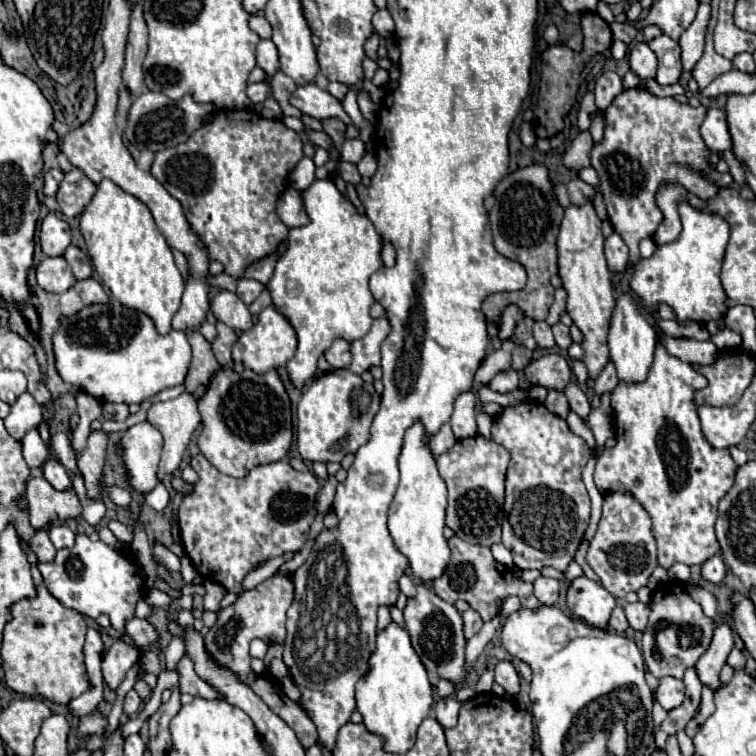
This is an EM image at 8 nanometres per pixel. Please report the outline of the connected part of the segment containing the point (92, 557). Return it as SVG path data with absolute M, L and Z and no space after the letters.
M86 534L76 536L76 544L72 548L58 550L54 562L38 564L38 568L44 576L46 588L60 604L90 618L106 614L114 630L124 630L124 624L134 618L138 600L142 600L146 594L144 576L132 550L116 550L102 540L90 540Z

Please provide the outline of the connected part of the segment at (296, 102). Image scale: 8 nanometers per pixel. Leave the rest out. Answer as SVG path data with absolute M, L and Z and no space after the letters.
M316 84L298 86L298 90L290 98L290 104L296 106L302 114L310 114L318 120L340 118L346 125L353 124L350 116L344 112L342 102L336 100L328 90L318 88Z

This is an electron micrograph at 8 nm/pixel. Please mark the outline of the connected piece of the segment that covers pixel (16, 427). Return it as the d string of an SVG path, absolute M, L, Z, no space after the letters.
M26 392L12 404L10 414L4 418L4 426L12 438L22 440L24 434L38 428L42 420L44 408Z

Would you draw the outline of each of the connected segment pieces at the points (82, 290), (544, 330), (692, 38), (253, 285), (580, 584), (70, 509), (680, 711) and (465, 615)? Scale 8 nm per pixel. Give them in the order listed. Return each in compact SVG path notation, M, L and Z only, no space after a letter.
M94 278L78 280L74 284L74 290L80 294L80 298L82 298L82 302L86 306L90 306L90 304L104 304L108 300L108 294L104 292L102 284L98 280L94 280Z
M534 322L534 340L540 348L554 348L554 336L552 336L552 328L546 322Z
M700 4L696 20L692 26L680 36L680 48L682 48L682 66L684 70L692 70L694 64L700 60L704 50L704 34L710 20L710 4Z
M240 278L240 280L238 280L238 290L236 290L236 294L242 298L244 304L252 304L252 302L260 296L262 290L264 290L264 284L260 284L258 280Z
M580 576L572 580L568 588L566 606L586 626L602 630L608 626L608 618L616 606L616 598L600 584L592 582L586 576Z
M30 478L26 496L30 502L30 522L36 530L52 520L64 522L82 512L80 500L72 488L58 492L46 478Z
M688 668L686 674L684 674L684 684L686 684L686 698L684 702L670 710L668 712L668 718L660 724L658 732L656 732L656 738L654 738L654 746L656 750L662 750L664 748L664 740L670 736L670 734L676 734L680 730L686 728L686 724L696 716L698 712L698 706L700 706L700 690L702 690L702 682L696 674L694 668Z
M472 608L462 612L462 620L464 620L464 634L466 634L466 638L472 638L474 634L478 634L482 624L484 624L480 614L476 610L472 610Z

